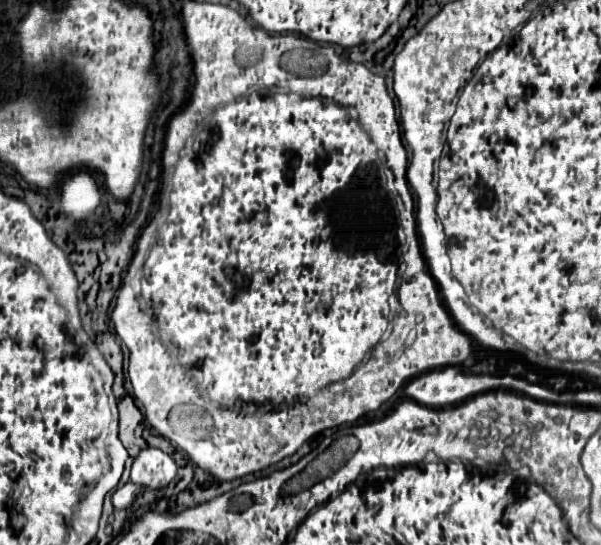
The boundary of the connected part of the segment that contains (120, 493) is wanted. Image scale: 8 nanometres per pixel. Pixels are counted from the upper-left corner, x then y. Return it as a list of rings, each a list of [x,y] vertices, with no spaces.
[[[127,482],[125,486],[121,486],[121,488],[115,490],[115,494],[113,494],[113,506],[115,506],[117,510],[129,508],[141,492],[143,492],[143,490],[141,490],[139,486],[135,486],[133,482]]]

